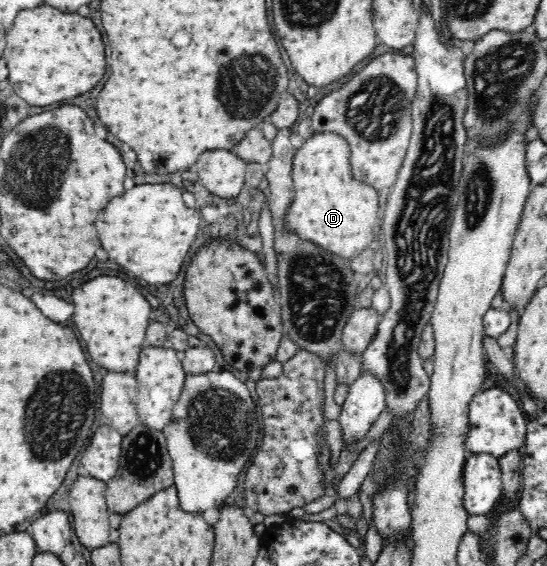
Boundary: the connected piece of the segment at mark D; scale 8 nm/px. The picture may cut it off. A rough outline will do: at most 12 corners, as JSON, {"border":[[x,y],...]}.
{"border":[[350,144],[294,154],[284,228],[345,259],[375,240],[379,200]]}

